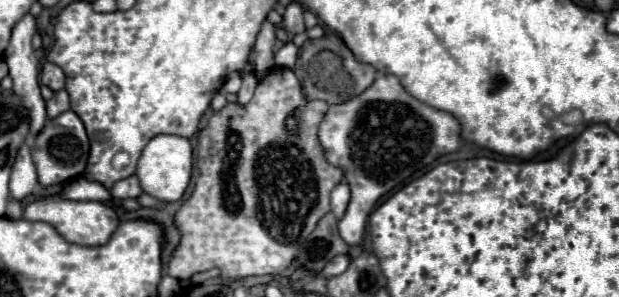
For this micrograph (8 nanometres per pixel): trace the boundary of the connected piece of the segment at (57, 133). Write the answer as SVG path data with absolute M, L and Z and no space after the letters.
M66 111L54 119L48 119L42 133L32 143L32 159L34 159L38 181L42 187L58 185L58 183L64 183L68 179L82 175L88 163L88 155L90 155L88 135L80 117L74 111Z

